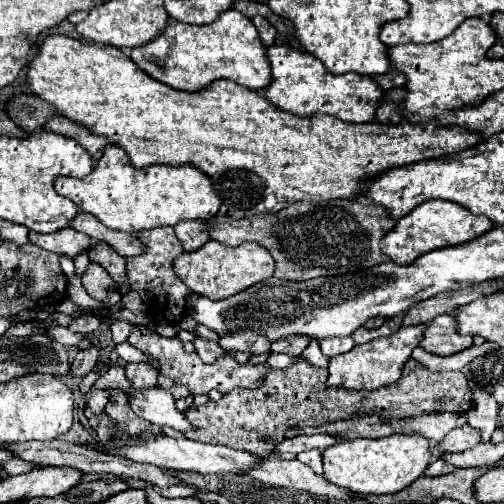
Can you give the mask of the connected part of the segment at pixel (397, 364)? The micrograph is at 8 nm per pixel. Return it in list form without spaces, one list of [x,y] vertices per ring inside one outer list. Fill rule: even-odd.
[[[400,327],[396,333],[380,339],[372,339],[364,345],[356,345],[352,351],[336,355],[330,359],[330,387],[344,387],[344,389],[380,389],[384,385],[396,383],[400,379],[404,363],[410,359],[410,353],[424,337],[424,327]]]

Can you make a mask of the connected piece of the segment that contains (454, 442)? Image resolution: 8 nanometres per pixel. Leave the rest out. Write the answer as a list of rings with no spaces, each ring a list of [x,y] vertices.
[[[468,423],[466,425],[462,425],[462,427],[456,427],[456,429],[452,429],[440,443],[438,443],[438,451],[452,451],[452,453],[456,453],[456,451],[464,451],[464,449],[472,449],[474,445],[478,445],[480,443],[480,431],[478,429],[474,429],[474,427],[470,427]]]

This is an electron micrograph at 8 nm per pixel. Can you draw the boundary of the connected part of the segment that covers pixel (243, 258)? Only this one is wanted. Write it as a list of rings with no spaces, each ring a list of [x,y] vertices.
[[[208,241],[204,247],[200,247],[194,253],[182,253],[176,263],[174,271],[182,279],[182,283],[204,297],[210,297],[212,301],[232,297],[268,277],[274,273],[274,259],[268,249],[264,249],[258,243],[244,243],[238,247],[228,247],[220,241]]]

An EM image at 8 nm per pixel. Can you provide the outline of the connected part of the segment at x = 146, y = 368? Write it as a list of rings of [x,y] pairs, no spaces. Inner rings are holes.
[[[128,363],[126,365],[126,375],[128,375],[130,383],[134,383],[136,389],[152,387],[158,381],[158,371],[148,363]]]

